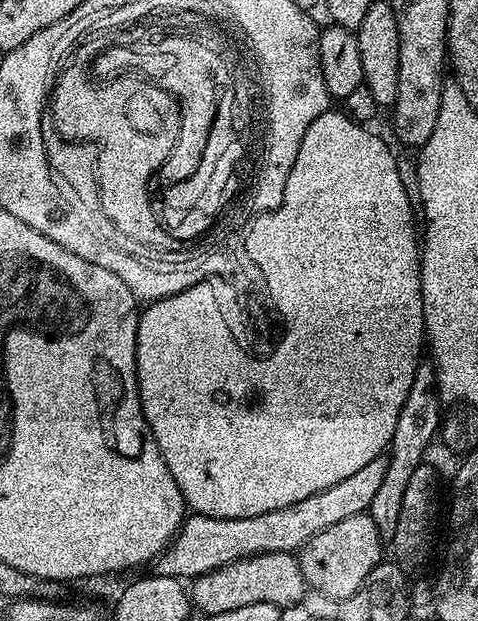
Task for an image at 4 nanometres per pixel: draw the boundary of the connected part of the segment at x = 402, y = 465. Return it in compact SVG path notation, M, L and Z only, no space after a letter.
M421 362L420 368L414 373L414 381L410 383L410 393L406 397L406 405L400 407L398 413L398 425L394 425L394 437L386 452L388 464L386 465L386 477L382 480L382 486L378 493L374 493L374 501L370 501L367 515L378 525L380 538L390 541L398 529L398 513L402 513L402 496L406 494L406 484L410 482L410 476L414 469L425 462L428 446L432 439L437 438L442 426L442 400L436 390L436 368L431 362Z

